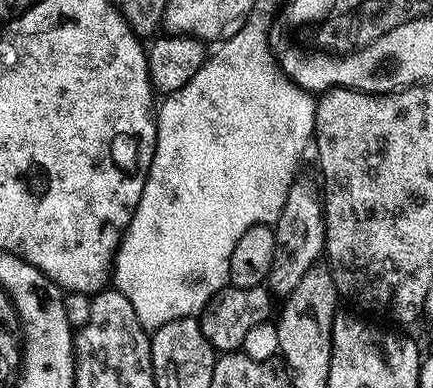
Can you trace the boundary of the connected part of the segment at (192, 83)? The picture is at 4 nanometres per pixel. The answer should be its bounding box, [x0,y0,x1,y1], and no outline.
[112,19,315,331]

